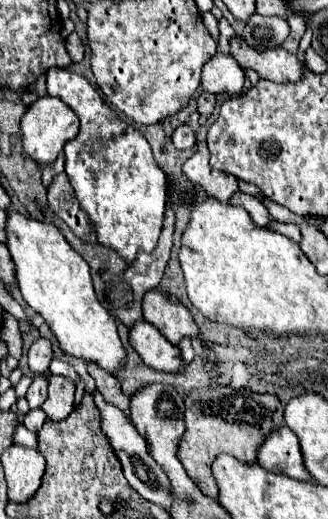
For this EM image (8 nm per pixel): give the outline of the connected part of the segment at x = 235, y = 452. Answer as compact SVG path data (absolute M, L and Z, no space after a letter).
M191 390L185 398L185 434L181 436L177 458L197 488L217 498L219 490L211 474L211 462L227 452L241 462L255 462L263 438L283 424L283 406L273 394L255 394L251 390Z

